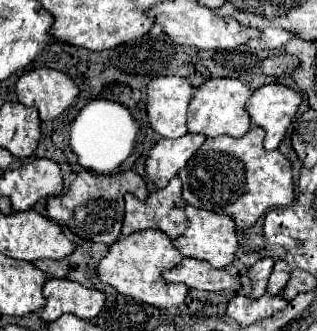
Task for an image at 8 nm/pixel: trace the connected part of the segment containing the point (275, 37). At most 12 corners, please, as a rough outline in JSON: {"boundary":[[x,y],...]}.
{"boundary":[[267,27],[259,39],[247,45],[253,49],[281,49],[293,33]]}

